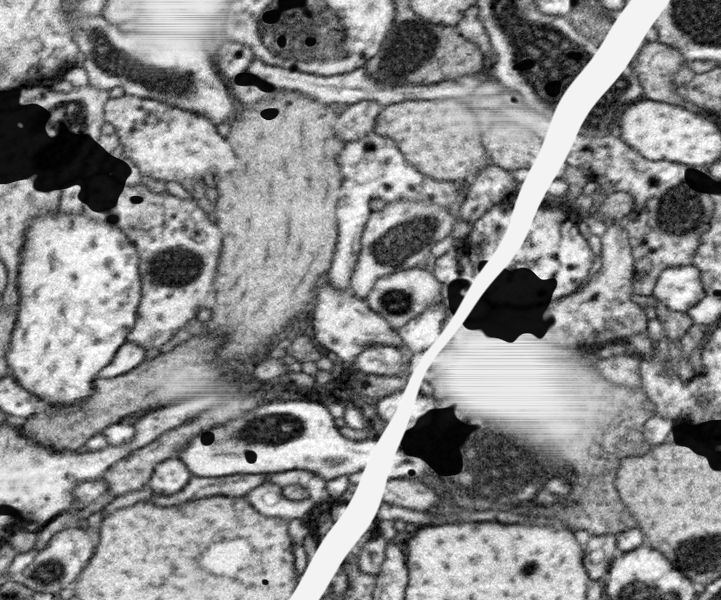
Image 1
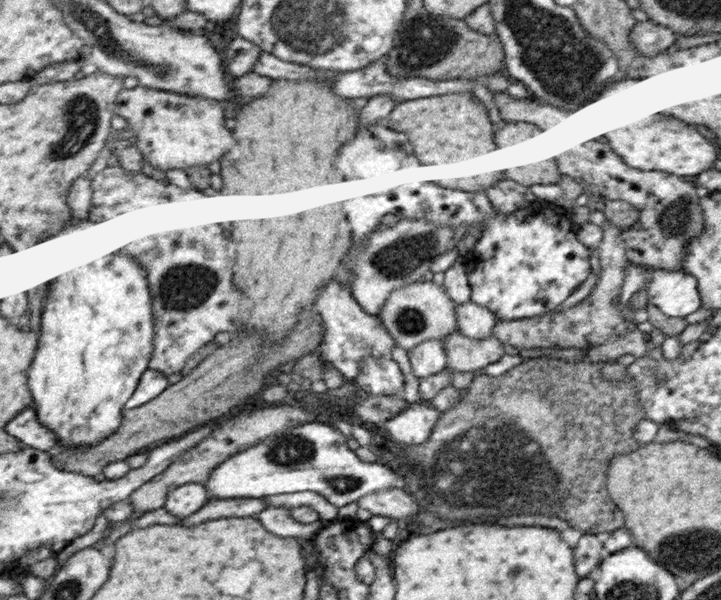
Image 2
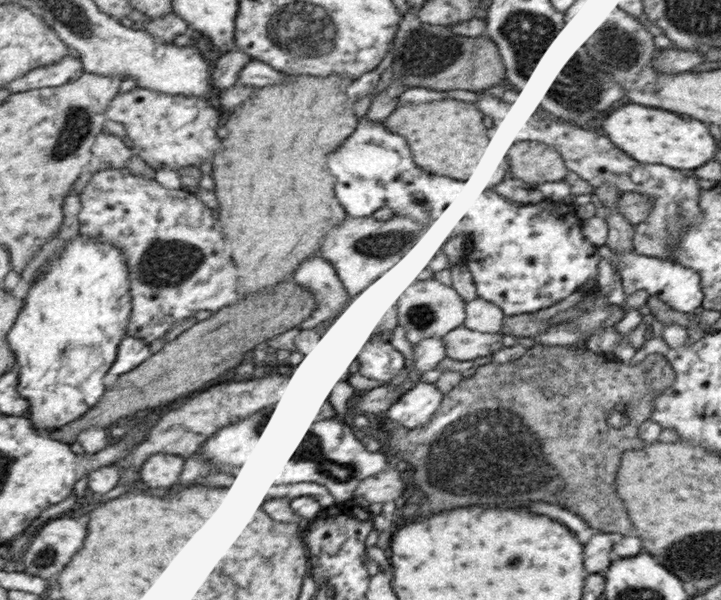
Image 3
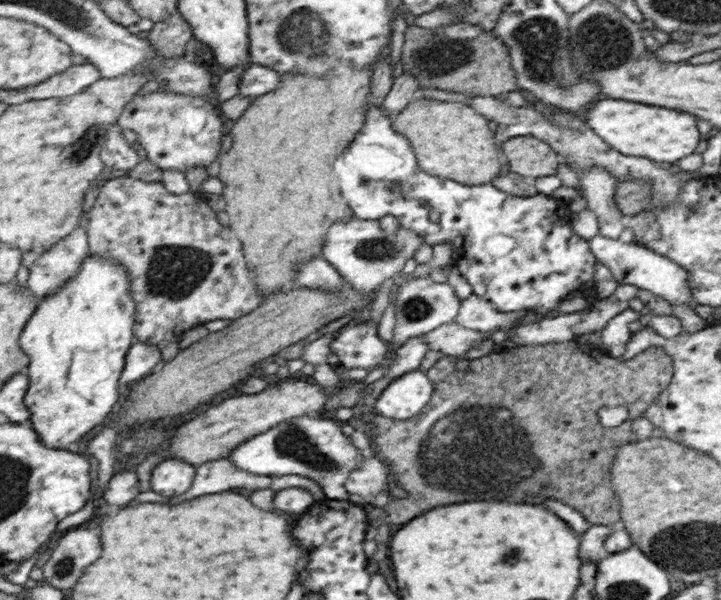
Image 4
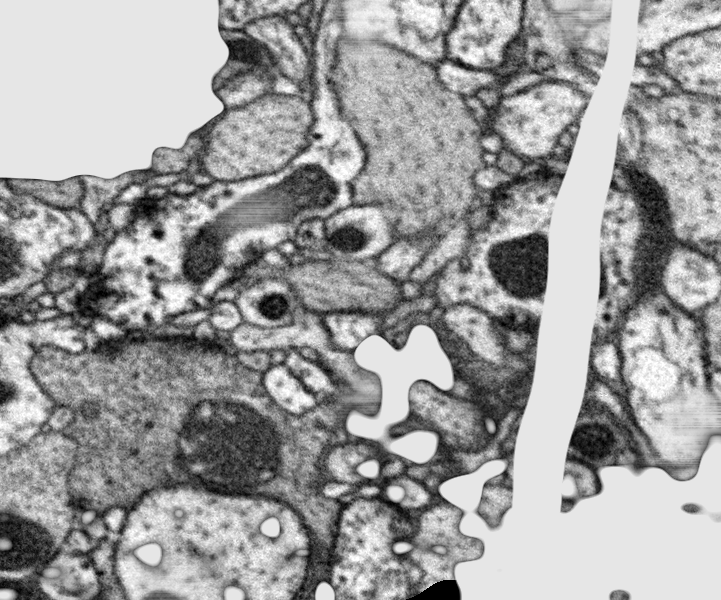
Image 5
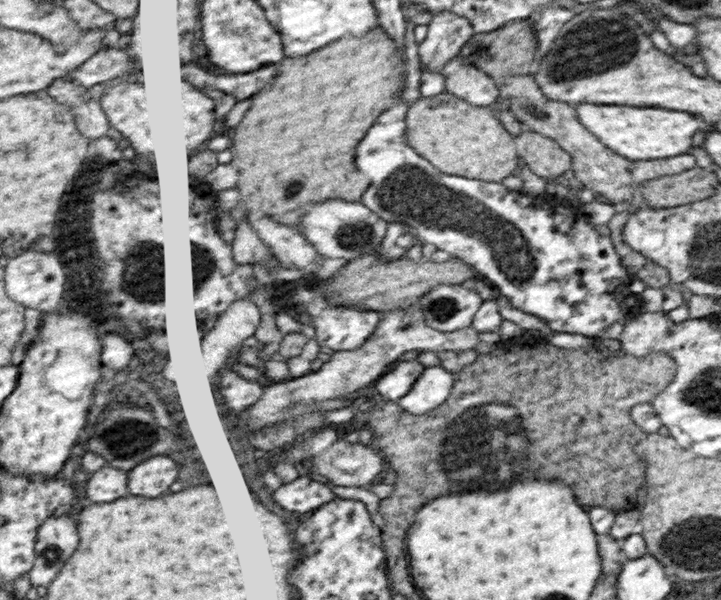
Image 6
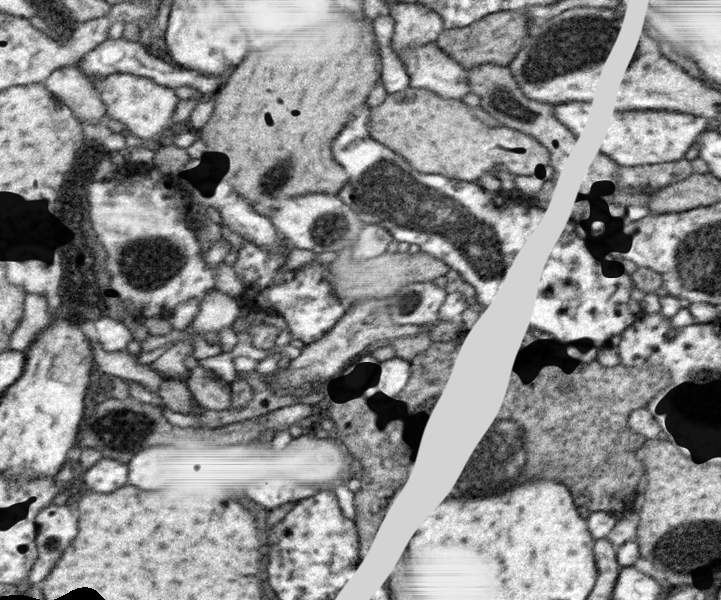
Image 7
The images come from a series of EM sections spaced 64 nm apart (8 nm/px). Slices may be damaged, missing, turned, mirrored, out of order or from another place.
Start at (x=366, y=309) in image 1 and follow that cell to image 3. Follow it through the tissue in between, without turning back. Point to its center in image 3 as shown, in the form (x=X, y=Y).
(x=315, y=273)

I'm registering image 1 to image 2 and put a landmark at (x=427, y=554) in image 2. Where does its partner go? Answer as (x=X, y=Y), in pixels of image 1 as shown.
(x=438, y=546)

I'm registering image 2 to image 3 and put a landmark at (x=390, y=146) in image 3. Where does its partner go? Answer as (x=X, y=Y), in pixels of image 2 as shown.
(x=393, y=141)

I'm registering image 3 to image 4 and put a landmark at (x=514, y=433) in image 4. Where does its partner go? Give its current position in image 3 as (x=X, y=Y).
(x=520, y=437)

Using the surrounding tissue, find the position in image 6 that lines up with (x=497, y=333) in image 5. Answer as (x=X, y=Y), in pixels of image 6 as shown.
(x=208, y=336)

